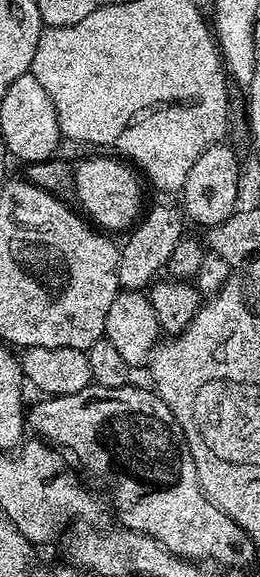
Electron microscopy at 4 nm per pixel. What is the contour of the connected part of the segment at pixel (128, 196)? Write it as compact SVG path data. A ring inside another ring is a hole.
M120 158L117 159L85 159L81 164L79 162L76 164L73 173L77 190L76 202L81 203L82 207L80 210L86 216L89 214L88 218L98 228L109 233L121 230L124 232L126 229L132 228L138 222L143 211L141 187L137 184L138 172L132 166L122 162ZM124 165L130 168L124 167Z

